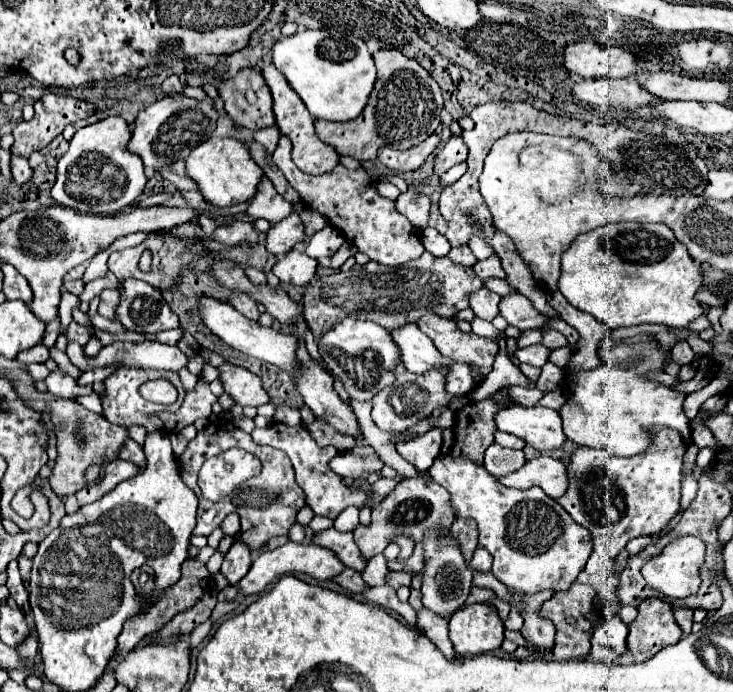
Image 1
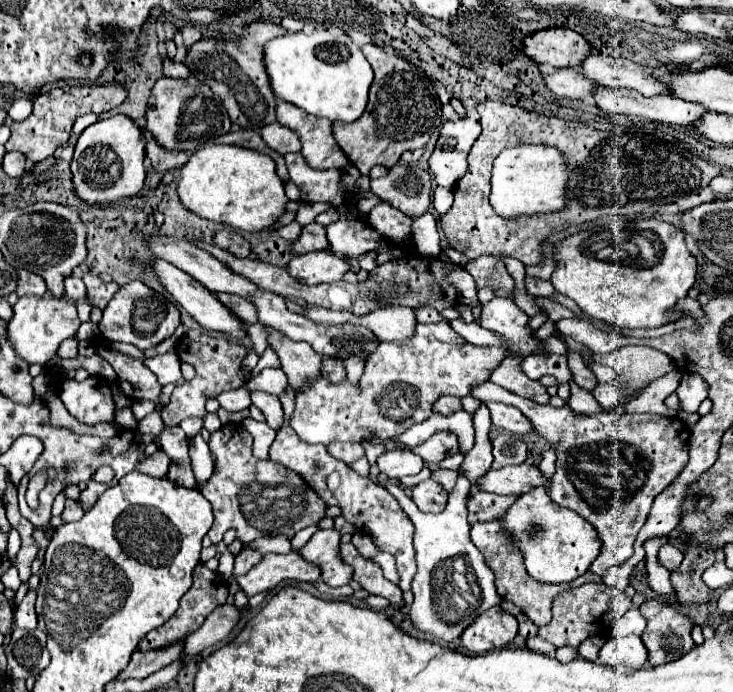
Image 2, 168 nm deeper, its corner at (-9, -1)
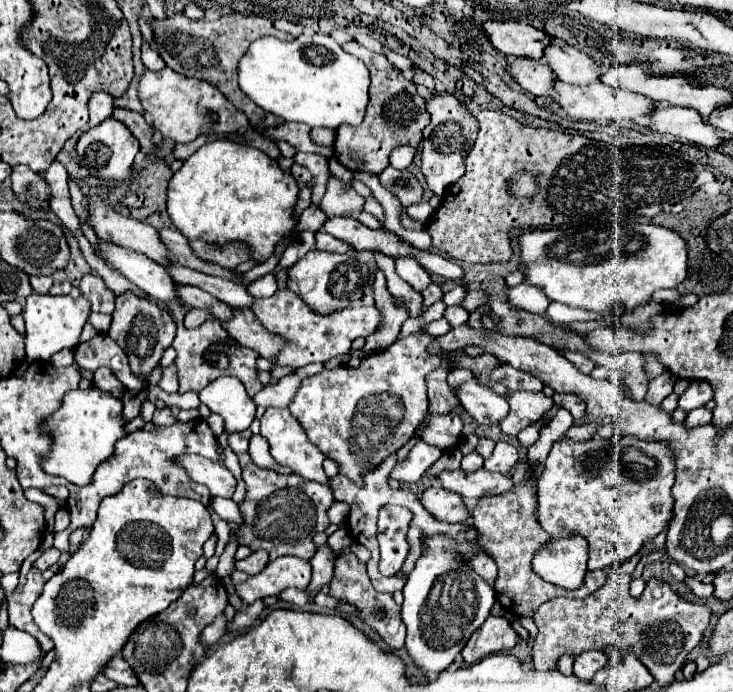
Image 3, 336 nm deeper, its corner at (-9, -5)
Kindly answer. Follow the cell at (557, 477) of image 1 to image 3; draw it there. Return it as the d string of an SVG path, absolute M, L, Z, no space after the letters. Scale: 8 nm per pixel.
M461 467L453 471L441 471L435 477L435 483L441 487L459 493L461 497L485 497L485 495L499 495L507 489L511 489L513 479L509 475L491 473L487 469L477 469L473 473L465 473Z

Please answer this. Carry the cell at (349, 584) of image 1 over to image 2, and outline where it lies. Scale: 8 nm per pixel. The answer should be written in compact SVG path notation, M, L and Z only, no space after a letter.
M323 529L317 531L307 545L301 549L303 557L321 569L321 577L329 587L349 585L353 579L353 569L339 561L339 531Z

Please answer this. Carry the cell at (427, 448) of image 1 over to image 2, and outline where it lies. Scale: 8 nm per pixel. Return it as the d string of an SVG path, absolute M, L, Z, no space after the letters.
M447 431L435 433L435 437L431 437L429 441L425 441L419 447L413 447L411 451L415 455L419 455L427 465L433 465L433 463L439 463L445 457L455 455L459 451L457 449L457 437L453 433L447 433Z

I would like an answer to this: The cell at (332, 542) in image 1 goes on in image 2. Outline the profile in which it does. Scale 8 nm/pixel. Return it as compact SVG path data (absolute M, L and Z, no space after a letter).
M341 543L339 545L339 553L341 553L341 561L355 569L353 579L359 581L363 585L363 589L367 589L373 595L381 595L381 597L388 599L391 607L395 610L403 609L406 606L401 589L395 583L387 581L383 577L381 567L375 561L363 557L355 549L353 543Z

